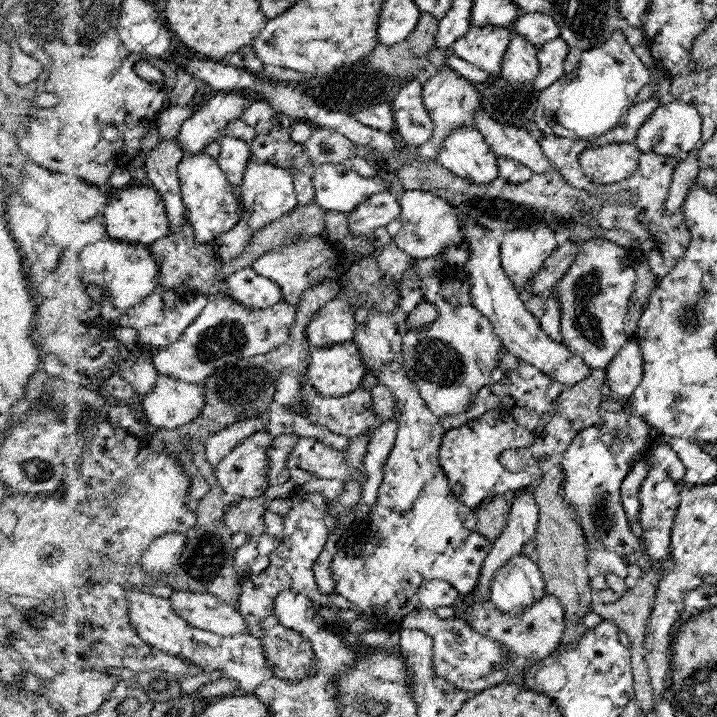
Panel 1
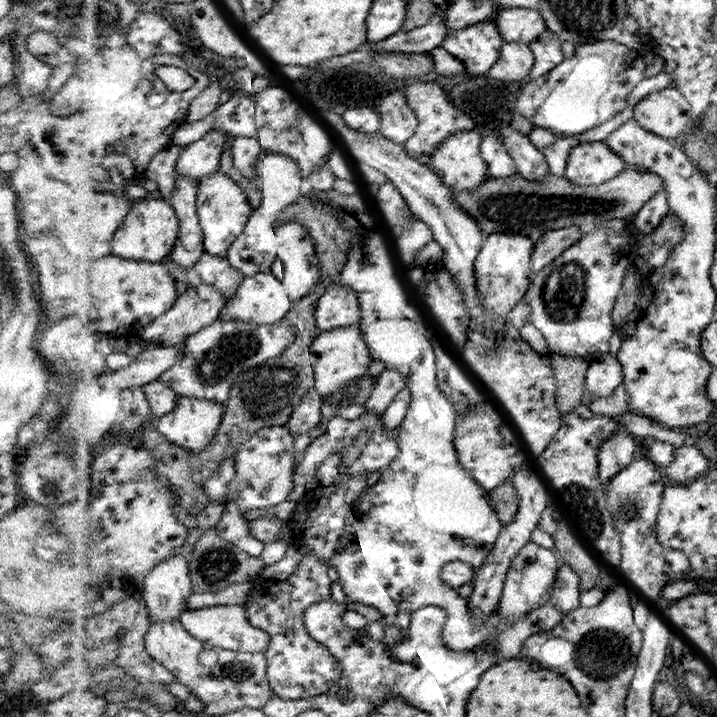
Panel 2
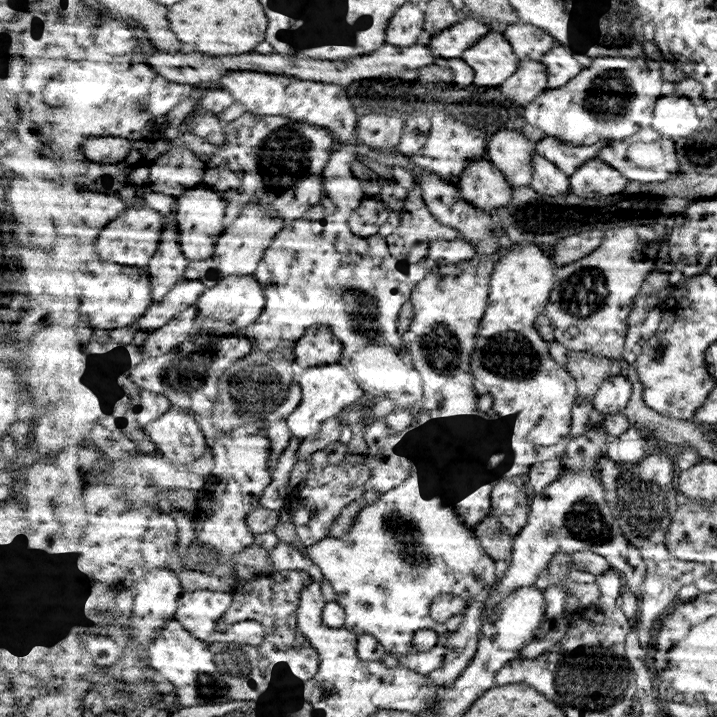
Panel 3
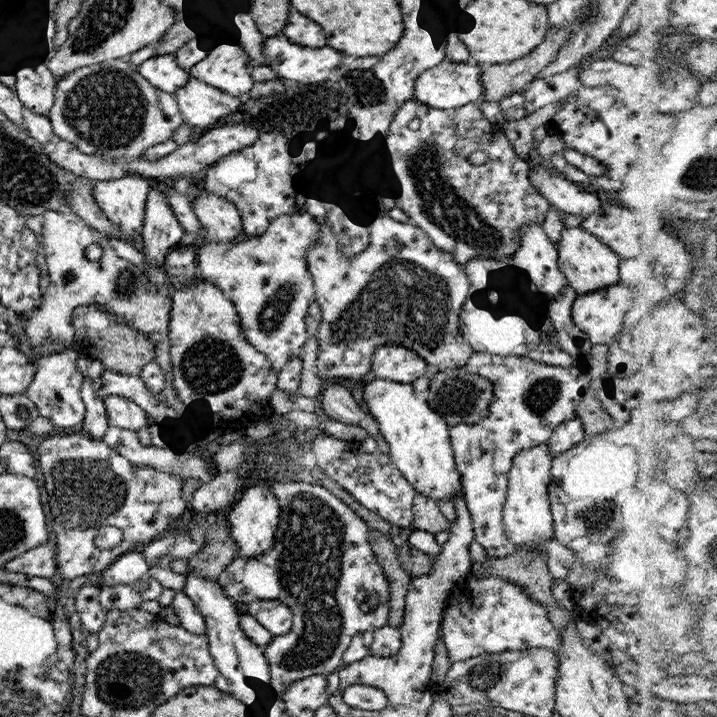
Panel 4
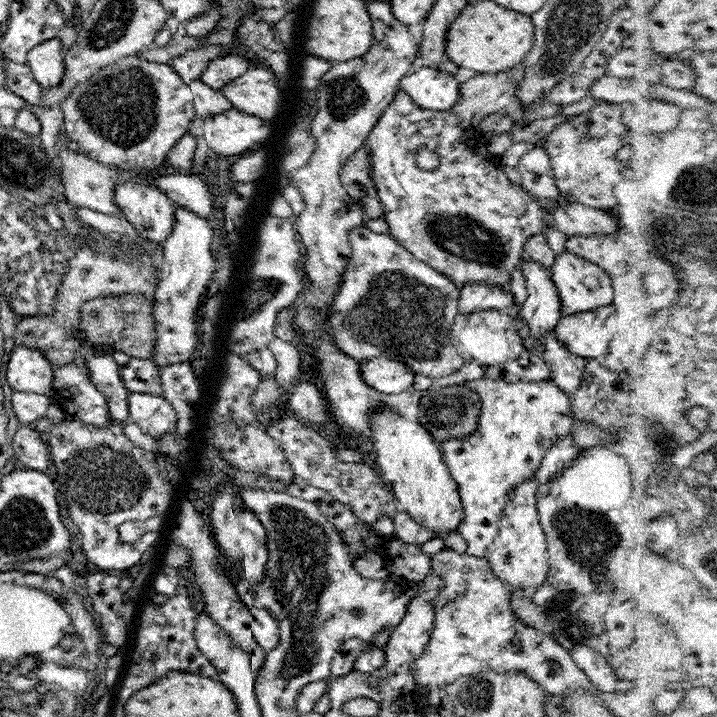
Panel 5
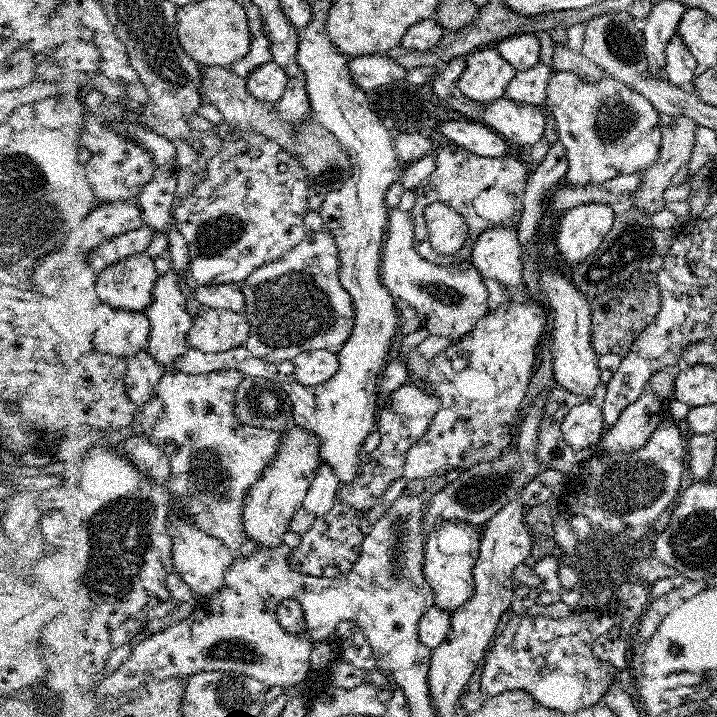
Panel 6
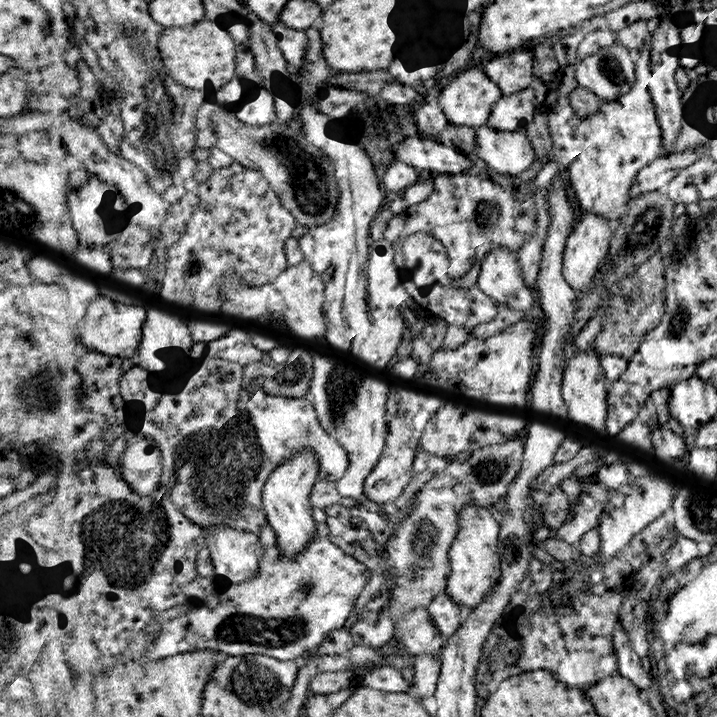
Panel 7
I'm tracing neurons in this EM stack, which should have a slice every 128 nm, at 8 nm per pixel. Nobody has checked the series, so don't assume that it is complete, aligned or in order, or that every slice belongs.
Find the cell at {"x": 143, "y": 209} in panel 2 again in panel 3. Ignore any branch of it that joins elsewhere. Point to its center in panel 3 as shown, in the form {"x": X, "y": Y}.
{"x": 135, "y": 239}

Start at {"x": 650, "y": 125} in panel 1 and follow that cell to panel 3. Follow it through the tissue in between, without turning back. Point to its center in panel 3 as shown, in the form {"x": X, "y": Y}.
{"x": 675, "y": 116}

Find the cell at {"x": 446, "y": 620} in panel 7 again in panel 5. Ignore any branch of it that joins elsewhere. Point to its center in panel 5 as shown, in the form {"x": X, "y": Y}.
{"x": 259, "y": 625}

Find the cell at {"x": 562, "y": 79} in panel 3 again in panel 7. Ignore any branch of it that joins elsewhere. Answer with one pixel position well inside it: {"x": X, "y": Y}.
{"x": 515, "y": 112}

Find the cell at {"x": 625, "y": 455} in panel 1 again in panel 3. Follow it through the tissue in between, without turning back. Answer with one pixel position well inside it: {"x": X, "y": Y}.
{"x": 574, "y": 514}

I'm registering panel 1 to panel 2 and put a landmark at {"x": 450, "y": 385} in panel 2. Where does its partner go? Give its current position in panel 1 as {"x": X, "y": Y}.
{"x": 437, "y": 411}

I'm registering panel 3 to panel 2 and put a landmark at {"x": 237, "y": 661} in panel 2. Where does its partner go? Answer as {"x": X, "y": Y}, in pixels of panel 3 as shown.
{"x": 228, "y": 650}

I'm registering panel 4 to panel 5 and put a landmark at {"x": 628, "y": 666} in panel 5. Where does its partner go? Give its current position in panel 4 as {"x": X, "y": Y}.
{"x": 633, "y": 654}

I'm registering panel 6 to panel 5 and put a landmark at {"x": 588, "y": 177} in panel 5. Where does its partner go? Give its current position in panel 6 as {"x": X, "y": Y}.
{"x": 119, "y": 166}

